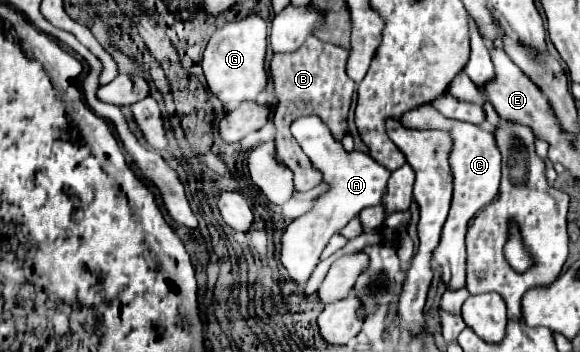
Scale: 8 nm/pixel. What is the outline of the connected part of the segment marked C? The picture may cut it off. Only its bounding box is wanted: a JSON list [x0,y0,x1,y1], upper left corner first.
[403,105,501,289]

